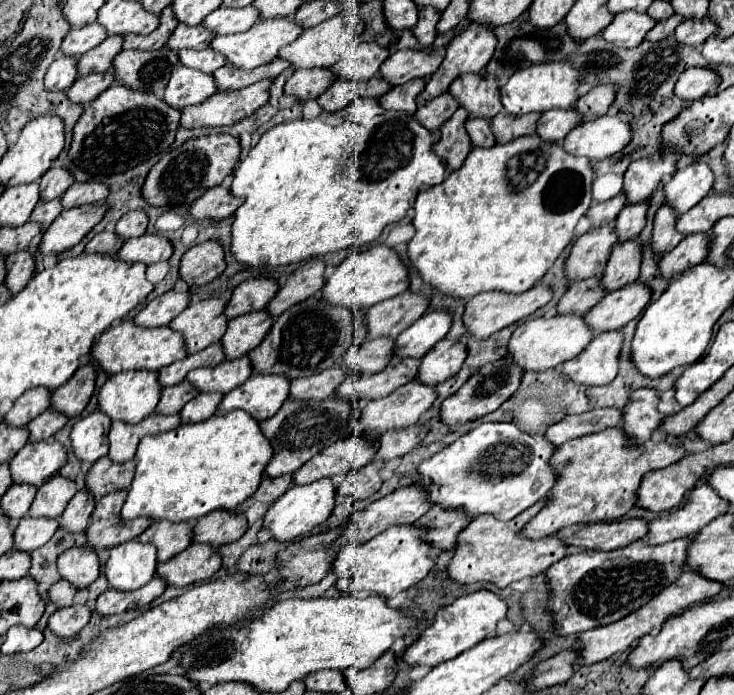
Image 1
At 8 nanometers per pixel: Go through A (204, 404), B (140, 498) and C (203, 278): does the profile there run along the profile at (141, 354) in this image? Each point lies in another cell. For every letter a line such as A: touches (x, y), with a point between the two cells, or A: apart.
A: apart
B: apart
C: apart

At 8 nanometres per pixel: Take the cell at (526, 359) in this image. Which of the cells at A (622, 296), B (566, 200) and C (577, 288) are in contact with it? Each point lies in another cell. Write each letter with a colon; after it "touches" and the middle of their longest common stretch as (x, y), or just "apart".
A: touches (587, 325)
B: apart
C: touches (568, 313)

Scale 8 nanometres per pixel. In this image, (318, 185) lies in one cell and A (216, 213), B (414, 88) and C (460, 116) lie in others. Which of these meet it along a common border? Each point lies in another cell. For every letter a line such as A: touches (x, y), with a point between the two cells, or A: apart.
A: touches (237, 198)
B: touches (392, 110)
C: touches (438, 155)

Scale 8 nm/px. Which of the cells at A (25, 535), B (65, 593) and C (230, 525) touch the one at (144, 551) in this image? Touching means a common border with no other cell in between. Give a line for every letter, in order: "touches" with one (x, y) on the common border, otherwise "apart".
A: apart
B: apart
C: apart

